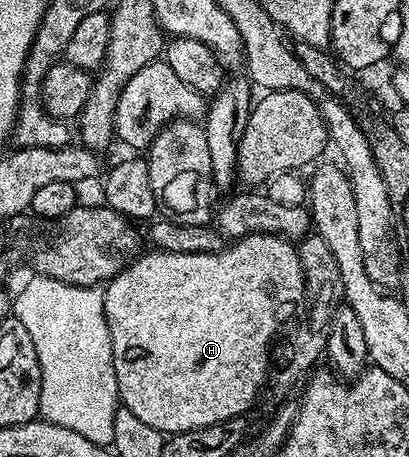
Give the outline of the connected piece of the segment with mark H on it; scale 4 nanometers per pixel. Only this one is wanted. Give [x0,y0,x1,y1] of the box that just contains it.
[104,233,305,435]

